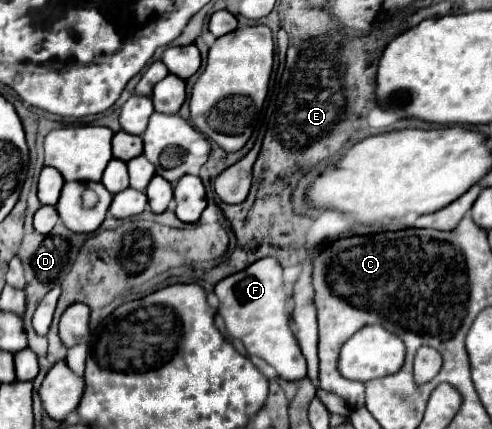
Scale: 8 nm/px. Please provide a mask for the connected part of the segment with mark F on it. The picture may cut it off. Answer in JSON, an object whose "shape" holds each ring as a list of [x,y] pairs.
{"shape":[[[261,258],[245,270],[223,278],[215,286],[215,294],[219,296],[219,314],[223,314],[229,334],[245,344],[247,354],[263,358],[280,372],[280,378],[294,381],[294,372],[303,372],[303,378],[307,376],[307,362],[291,332],[291,316],[287,314],[289,294],[283,288],[281,272],[283,268],[275,258]]]}

